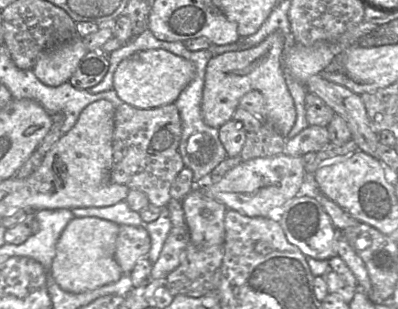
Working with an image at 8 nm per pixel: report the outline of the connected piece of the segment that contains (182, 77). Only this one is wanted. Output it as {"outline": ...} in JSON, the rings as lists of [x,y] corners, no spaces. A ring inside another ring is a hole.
{"outline":[[[164,49],[139,51],[118,65],[113,90],[125,103],[140,109],[157,108],[176,102],[180,93],[195,76],[194,64]]]}

